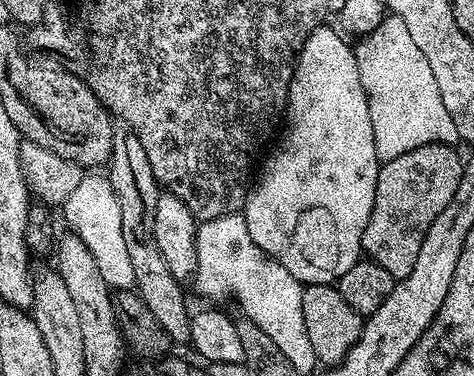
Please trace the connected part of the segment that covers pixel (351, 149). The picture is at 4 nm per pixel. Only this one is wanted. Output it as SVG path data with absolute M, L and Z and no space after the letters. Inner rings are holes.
M328 24L320 25L306 40L302 52L296 57L296 71L292 74L292 83L288 89L288 104L286 107L286 125L279 135L280 143L276 147L271 147L272 155L264 162L264 167L260 170L260 179L255 179L254 185L248 191L248 197L244 200L242 217L246 220L248 229L248 240L258 244L262 252L266 252L290 276L294 276L301 284L313 286L314 284L332 284L341 278L351 266L361 257L360 241L362 232L370 218L370 212L374 208L374 188L378 184L378 172L382 165L382 159L377 156L374 148L374 128L370 124L370 108L368 107L368 97L362 88L362 80L358 76L358 64L356 63L355 49L348 46L349 39L345 37L339 29L331 30Z

